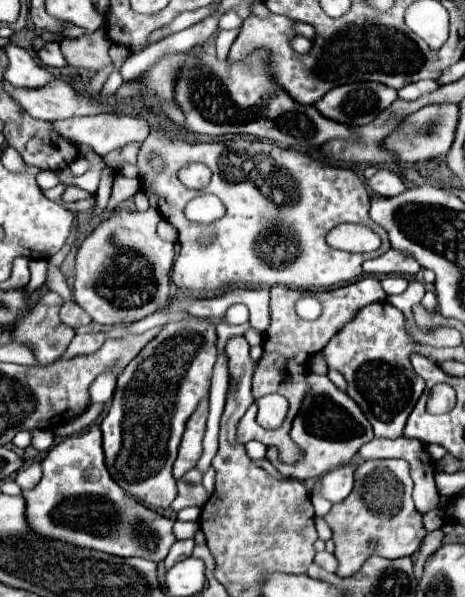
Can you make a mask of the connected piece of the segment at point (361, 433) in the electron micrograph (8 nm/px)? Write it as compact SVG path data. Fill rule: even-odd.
M306 374L308 376L308 394L302 400L302 406L292 422L290 438L292 442L300 448L302 456L296 464L284 464L280 462L278 450L269 447L266 458L284 476L296 478L300 482L310 480L310 478L320 478L326 472L332 472L334 468L346 466L352 456L360 450L362 444L374 438L372 424L368 424L366 416L362 414L360 406L342 390L338 390L328 376L318 376L318 374Z

